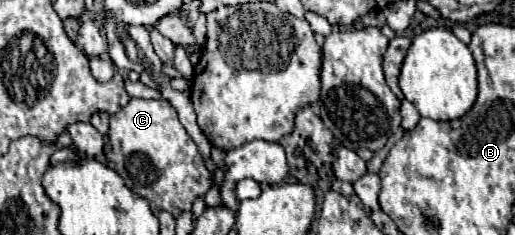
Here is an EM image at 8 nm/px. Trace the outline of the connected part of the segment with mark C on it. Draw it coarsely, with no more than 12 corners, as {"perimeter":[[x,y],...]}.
{"perimeter":[[166,99],[110,117],[106,161],[172,217],[212,173]]}

